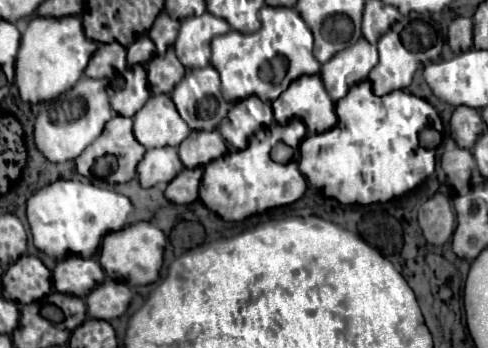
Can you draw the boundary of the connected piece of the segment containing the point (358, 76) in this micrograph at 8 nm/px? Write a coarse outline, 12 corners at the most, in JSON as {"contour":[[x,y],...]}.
{"contour":[[365,38],[321,66],[335,102],[377,64],[377,46]]}

